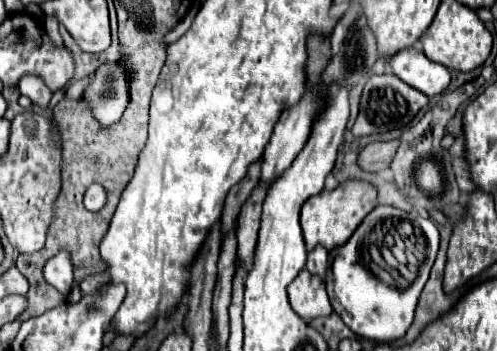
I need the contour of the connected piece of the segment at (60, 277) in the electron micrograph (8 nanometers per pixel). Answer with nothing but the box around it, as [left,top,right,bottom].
[45,251,73,297]

